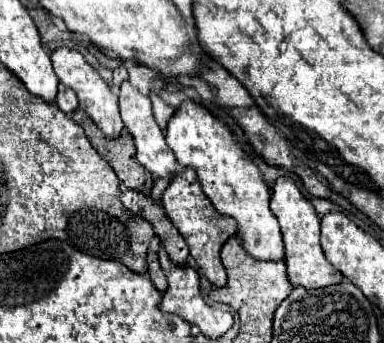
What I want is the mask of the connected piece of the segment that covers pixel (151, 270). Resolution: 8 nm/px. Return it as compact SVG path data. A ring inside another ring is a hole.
M150 252L150 258L148 258L148 274L150 274L150 278L152 278L154 286L156 286L160 292L164 292L168 282L166 282L166 276L164 276L162 268L160 268L158 256L156 256L156 254L152 254L152 252Z

